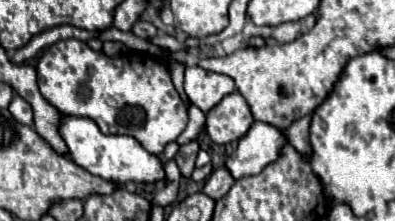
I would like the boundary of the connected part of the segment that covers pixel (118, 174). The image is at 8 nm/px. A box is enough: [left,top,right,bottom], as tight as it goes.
[60,117,164,185]

